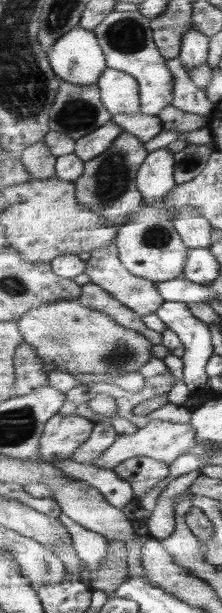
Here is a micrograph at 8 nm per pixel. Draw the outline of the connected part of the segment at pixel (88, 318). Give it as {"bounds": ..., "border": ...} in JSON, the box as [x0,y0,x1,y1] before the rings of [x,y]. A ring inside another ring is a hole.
{"bounds":[19,300,155,377],"border":[[[63,300],[53,304],[43,304],[39,308],[31,309],[27,314],[19,319],[19,329],[23,331],[26,342],[35,347],[37,355],[45,363],[53,363],[56,369],[67,371],[72,375],[93,374],[93,375],[110,375],[119,377],[125,373],[137,373],[141,371],[149,361],[155,359],[153,354],[153,340],[149,340],[143,332],[129,328],[121,324],[115,316],[109,312],[97,310],[85,306],[81,300]]]}

